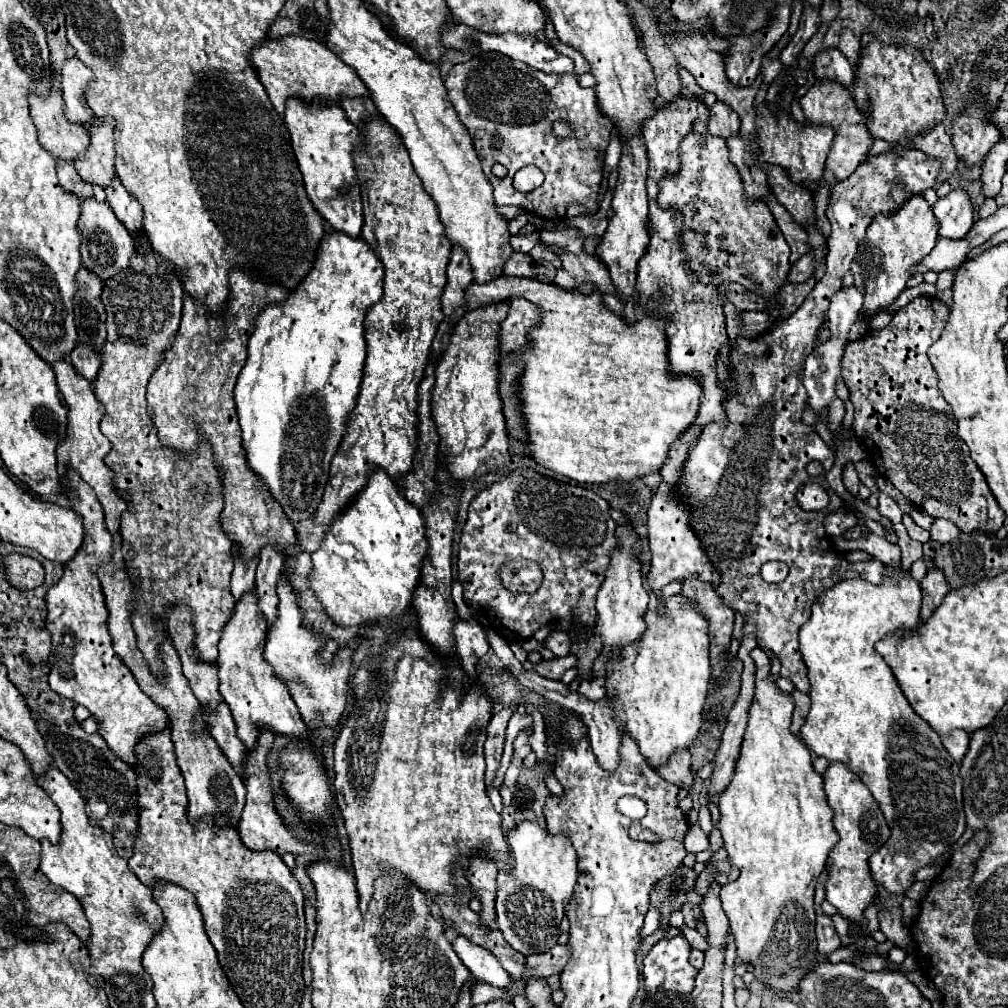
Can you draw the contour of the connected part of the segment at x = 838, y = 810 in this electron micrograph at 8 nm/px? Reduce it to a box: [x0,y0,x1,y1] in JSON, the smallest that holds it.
[824,762,890,928]

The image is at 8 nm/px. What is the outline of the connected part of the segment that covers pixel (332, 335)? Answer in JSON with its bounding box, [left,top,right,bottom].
[234,232,384,522]

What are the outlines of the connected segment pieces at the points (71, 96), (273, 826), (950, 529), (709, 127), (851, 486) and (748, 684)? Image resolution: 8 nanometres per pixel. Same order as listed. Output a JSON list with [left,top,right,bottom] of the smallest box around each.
[[62,56,94,124],[238,728,320,854],[928,518,960,544],[706,102,740,138],[844,464,860,496],[710,634,758,794]]

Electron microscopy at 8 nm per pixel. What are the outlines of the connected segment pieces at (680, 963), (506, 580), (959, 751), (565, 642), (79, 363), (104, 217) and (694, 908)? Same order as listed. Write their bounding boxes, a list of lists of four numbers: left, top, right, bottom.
[[644,936,698,994],[500,560,542,592],[940,730,970,762],[544,632,572,656],[72,344,100,382],[78,198,134,280],[682,904,704,929]]

